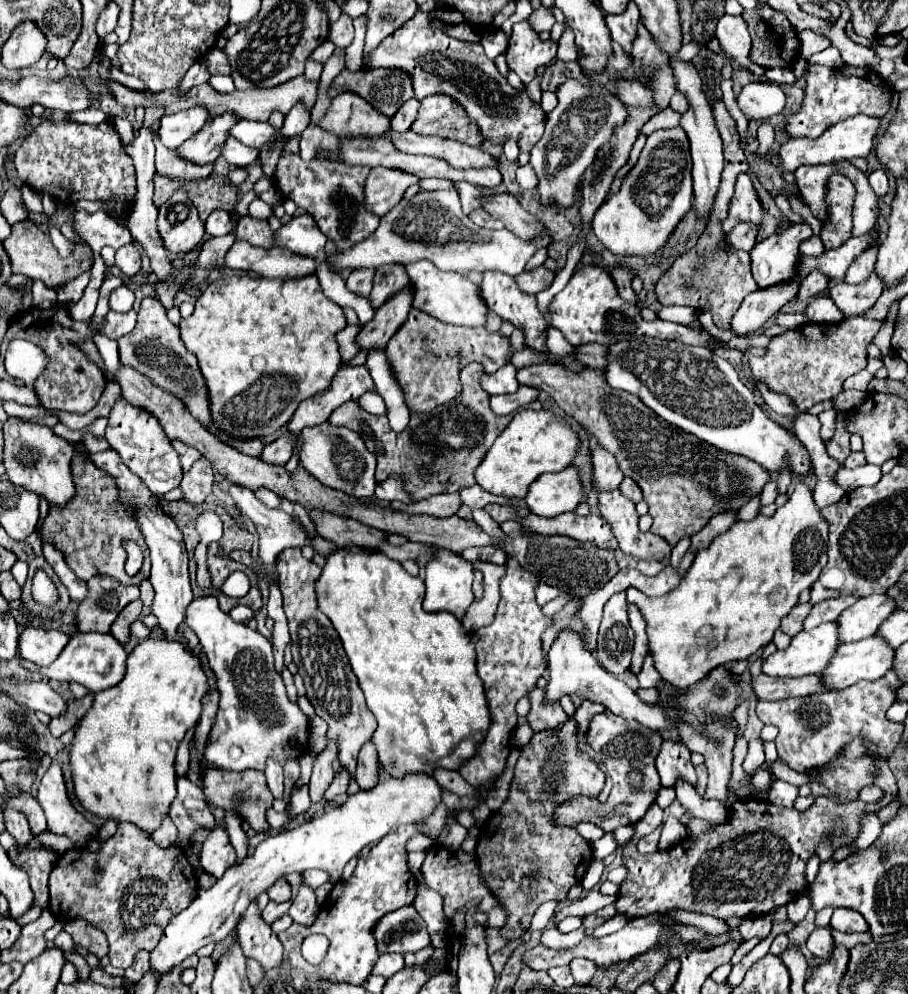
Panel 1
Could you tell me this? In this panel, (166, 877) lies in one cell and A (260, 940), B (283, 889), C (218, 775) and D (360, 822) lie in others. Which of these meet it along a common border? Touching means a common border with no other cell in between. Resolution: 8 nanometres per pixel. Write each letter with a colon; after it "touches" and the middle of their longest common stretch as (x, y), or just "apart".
A: apart
B: apart
C: apart
D: touches (174, 916)

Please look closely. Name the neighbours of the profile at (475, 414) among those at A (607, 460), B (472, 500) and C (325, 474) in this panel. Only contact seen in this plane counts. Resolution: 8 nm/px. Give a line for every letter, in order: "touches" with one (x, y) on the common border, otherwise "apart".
A: apart
B: touches (466, 487)
C: touches (364, 444)

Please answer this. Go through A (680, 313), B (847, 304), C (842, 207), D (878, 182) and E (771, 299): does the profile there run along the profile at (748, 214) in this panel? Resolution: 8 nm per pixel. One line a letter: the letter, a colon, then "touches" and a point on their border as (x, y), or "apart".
A: apart
B: apart
C: apart
D: apart
E: apart

